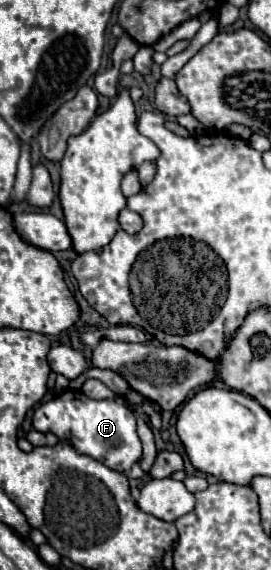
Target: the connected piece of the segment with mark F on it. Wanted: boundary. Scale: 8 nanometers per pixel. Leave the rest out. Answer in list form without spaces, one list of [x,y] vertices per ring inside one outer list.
[[[65,390],[57,398],[39,404],[33,412],[33,428],[43,434],[51,432],[59,440],[75,444],[81,454],[87,454],[119,472],[129,472],[141,458],[141,440],[137,436],[133,412],[115,400],[91,400],[81,390]]]

